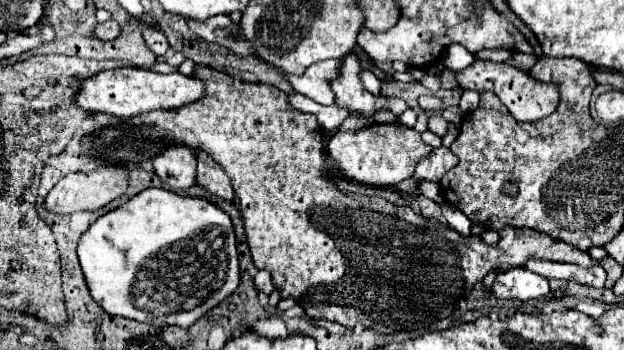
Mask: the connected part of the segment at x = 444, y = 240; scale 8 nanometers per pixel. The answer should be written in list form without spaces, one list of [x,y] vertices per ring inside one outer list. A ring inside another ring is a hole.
[[[196,65],[192,77],[200,77],[200,81],[204,81],[206,85],[206,93],[202,97],[202,101],[196,101],[192,105],[184,105],[184,109],[162,109],[162,111],[156,111],[156,113],[142,113],[138,117],[126,117],[126,119],[118,119],[118,125],[114,127],[104,127],[100,131],[100,135],[84,135],[82,137],[82,147],[90,151],[92,157],[100,157],[104,159],[106,165],[122,165],[126,169],[132,169],[132,167],[140,167],[146,161],[152,161],[152,157],[160,155],[168,145],[186,145],[190,147],[194,153],[200,153],[200,151],[206,151],[218,165],[222,165],[222,169],[226,171],[226,175],[230,177],[232,181],[232,187],[234,187],[234,193],[238,197],[238,207],[240,211],[244,213],[244,227],[246,227],[246,237],[248,237],[248,245],[250,245],[250,251],[252,251],[252,259],[254,259],[254,265],[258,269],[264,269],[264,271],[270,271],[272,275],[272,283],[274,287],[280,291],[280,297],[282,299],[288,299],[288,297],[294,297],[294,301],[298,305],[304,307],[304,311],[308,313],[310,319],[328,319],[328,321],[336,321],[340,325],[344,325],[346,329],[354,329],[356,323],[364,323],[368,329],[374,329],[378,333],[396,333],[396,331],[412,331],[412,329],[426,329],[430,327],[432,323],[440,321],[440,319],[446,319],[454,313],[456,309],[456,303],[464,297],[468,297],[468,293],[474,289],[476,283],[480,283],[490,271],[508,271],[510,267],[524,267],[524,261],[528,259],[546,259],[546,261],[560,261],[560,263],[576,263],[580,267],[590,267],[592,265],[592,259],[588,253],[564,243],[564,241],[556,241],[556,239],[550,239],[546,233],[538,233],[534,229],[512,229],[512,227],[504,227],[498,231],[500,235],[500,241],[496,247],[492,245],[486,245],[482,241],[482,233],[486,231],[484,225],[480,223],[472,223],[472,229],[470,229],[470,235],[468,237],[462,237],[458,231],[454,231],[450,225],[444,225],[440,223],[438,219],[428,219],[428,217],[422,217],[422,215],[416,215],[410,207],[406,205],[392,205],[388,203],[386,199],[382,197],[366,197],[366,195],[356,195],[356,193],[350,193],[350,195],[344,195],[338,191],[336,183],[332,181],[332,177],[328,175],[330,167],[328,167],[328,161],[326,161],[326,153],[322,151],[322,129],[316,121],[314,115],[310,113],[302,113],[294,107],[290,107],[290,101],[288,101],[288,95],[282,93],[278,87],[274,85],[266,85],[266,83],[244,83],[244,81],[238,81],[238,79],[232,79],[230,75],[222,73],[222,71],[216,71],[208,65]]]

